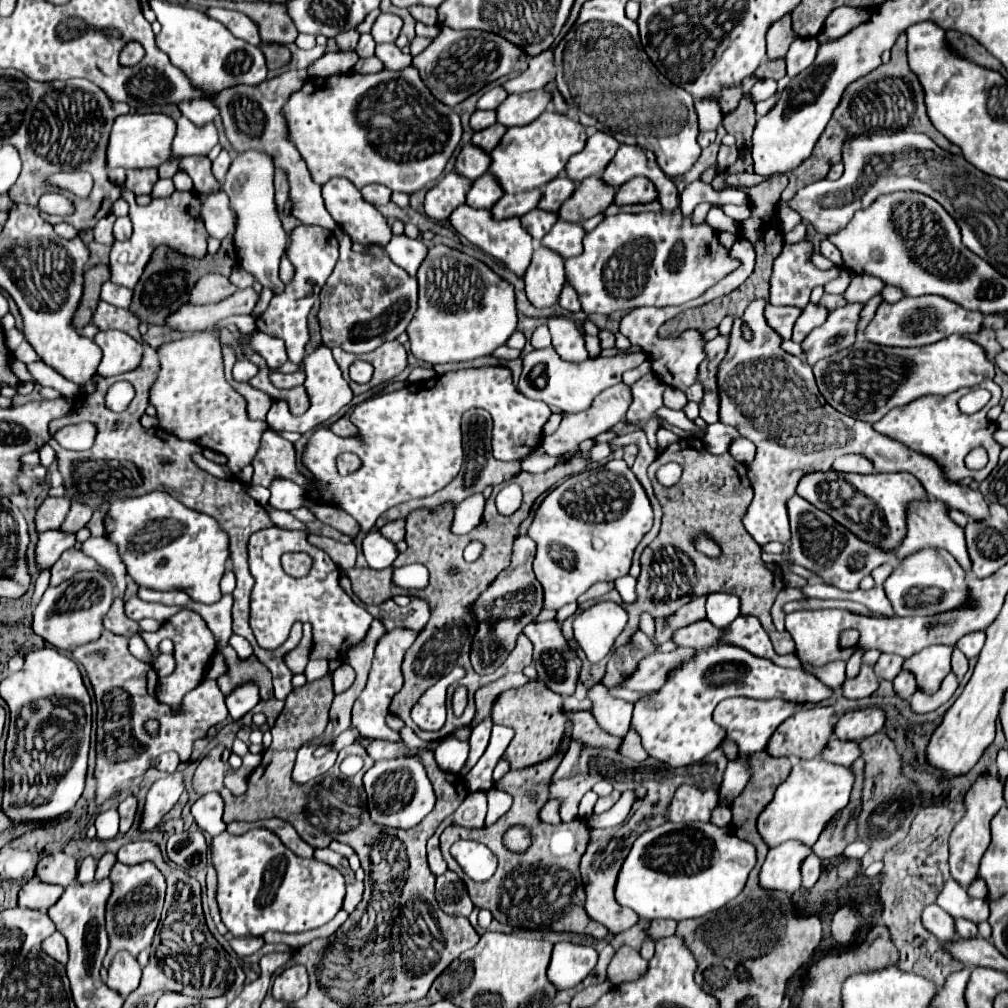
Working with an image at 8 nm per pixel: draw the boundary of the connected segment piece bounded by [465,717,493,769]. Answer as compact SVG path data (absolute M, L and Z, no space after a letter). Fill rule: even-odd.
M485 717L483 721L479 721L475 727L472 728L470 738L468 740L470 750L469 758L465 765L465 769L471 769L477 763L487 743L489 743L489 735L491 735L491 727L493 727L493 719Z

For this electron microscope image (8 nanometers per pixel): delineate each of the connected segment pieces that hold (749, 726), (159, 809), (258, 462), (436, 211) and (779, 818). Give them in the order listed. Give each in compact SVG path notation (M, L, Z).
M725 699L715 707L713 719L727 731L727 739L733 739L739 747L741 757L747 757L753 751L763 751L771 733L777 729L781 721L785 721L799 705L787 703L787 701L753 701L753 699Z
M181 763L173 775L167 775L149 787L145 805L141 811L141 823L139 823L141 833L155 829L157 823L165 817L165 813L177 803L179 795L183 793L183 775L181 773L185 767L187 763Z
M263 433L251 465L255 469L253 485L269 487L273 477L285 477L301 487L309 487L309 481L297 473L293 443L281 439L277 433Z
M449 173L447 177L443 177L441 181L437 181L435 187L431 187L425 195L425 215L439 221L439 219L447 219L449 213L465 203L465 193L469 191L471 183L465 181L465 177L457 175L457 173Z
M819 757L795 763L789 777L777 787L773 801L761 811L757 819L757 831L761 839L769 849L789 839L797 839L811 847L827 821L849 803L851 787L853 773L847 767L821 761Z

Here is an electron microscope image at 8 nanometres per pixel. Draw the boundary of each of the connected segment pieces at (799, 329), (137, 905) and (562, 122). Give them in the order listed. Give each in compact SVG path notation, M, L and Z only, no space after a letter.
M809 303L809 305L803 309L801 317L795 321L793 337L791 337L791 339L793 339L795 343L801 343L801 341L803 341L815 327L823 325L825 317L827 317L827 309L825 309L825 307Z
M115 861L109 879L113 883L113 889L105 907L109 935L109 951L103 961L105 969L111 965L117 951L129 951L133 957L137 957L143 950L151 947L157 923L161 919L161 907L165 897L165 879L161 871L149 861L139 865L123 865Z
M555 111L541 113L535 121L525 127L509 127L499 145L489 153L491 165L489 173L497 179L505 193L521 193L529 189L539 189L559 173L563 173L565 163L571 155L585 147L585 129L579 121L569 115L559 115Z

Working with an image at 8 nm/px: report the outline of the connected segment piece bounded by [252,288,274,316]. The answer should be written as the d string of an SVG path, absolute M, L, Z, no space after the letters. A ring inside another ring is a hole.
M263 288L260 292L259 300L253 309L252 316L260 316L267 309L273 296L273 291L268 288Z

